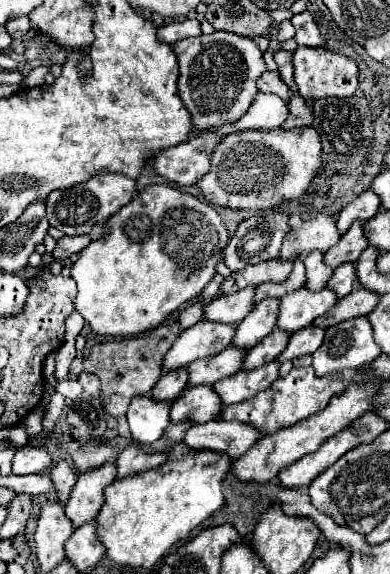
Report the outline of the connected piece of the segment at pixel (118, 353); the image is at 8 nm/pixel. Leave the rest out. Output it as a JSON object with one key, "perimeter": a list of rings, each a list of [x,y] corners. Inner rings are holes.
{"perimeter":[[[164,322],[156,330],[150,330],[148,334],[140,334],[140,338],[122,338],[122,340],[108,340],[104,344],[98,344],[90,350],[90,354],[84,358],[84,372],[92,372],[102,380],[102,404],[106,412],[110,412],[114,418],[124,416],[128,410],[128,404],[138,394],[150,394],[152,386],[162,376],[162,362],[164,354],[172,348],[172,342],[180,334],[180,324]]]}

